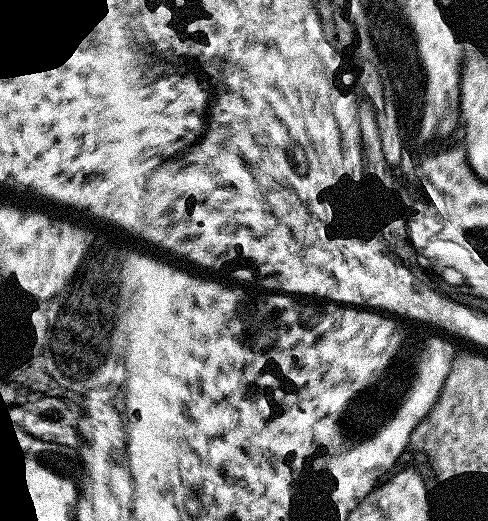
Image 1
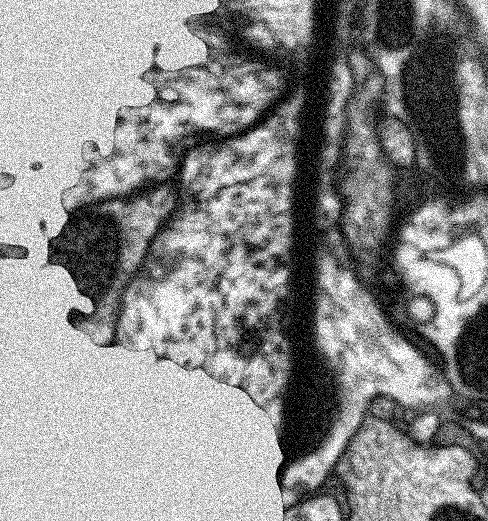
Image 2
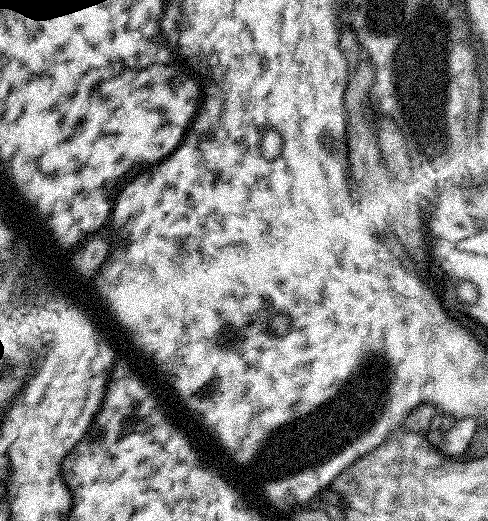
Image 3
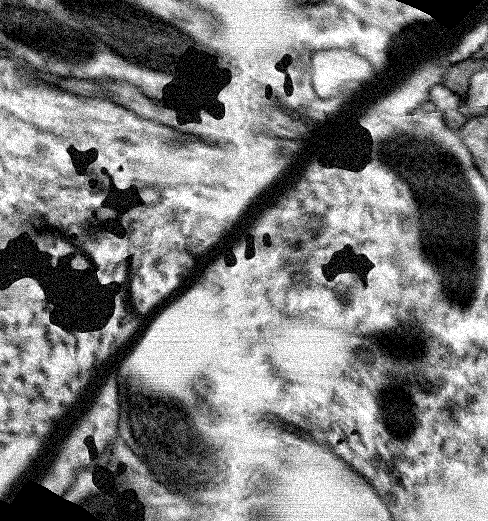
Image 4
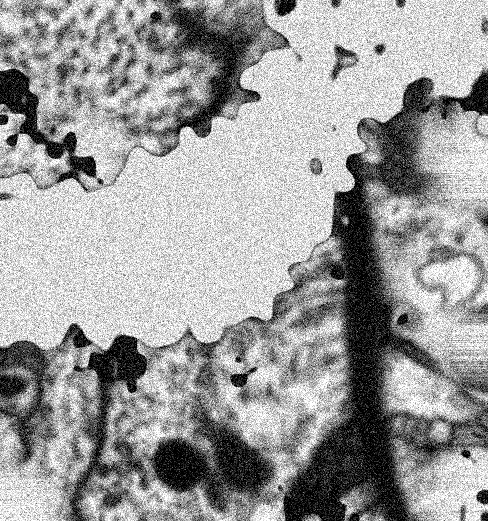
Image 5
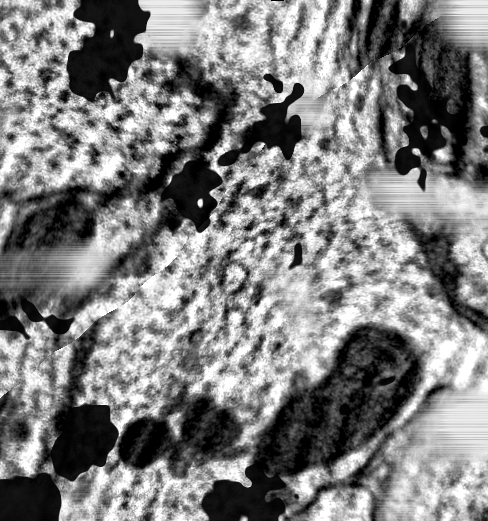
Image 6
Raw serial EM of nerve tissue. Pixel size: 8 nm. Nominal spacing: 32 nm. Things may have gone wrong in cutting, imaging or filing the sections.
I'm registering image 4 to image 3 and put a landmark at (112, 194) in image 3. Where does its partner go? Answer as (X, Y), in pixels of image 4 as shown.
(131, 314)

